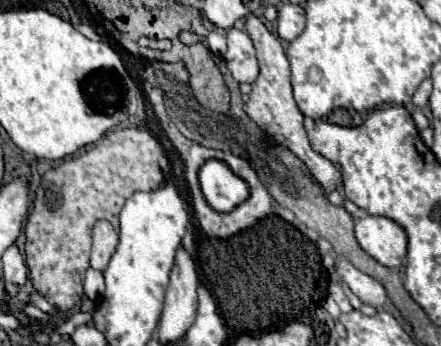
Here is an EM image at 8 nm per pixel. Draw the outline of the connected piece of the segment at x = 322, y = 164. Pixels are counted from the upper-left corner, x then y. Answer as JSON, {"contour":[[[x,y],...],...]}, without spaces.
{"contour":[[[247,16],[245,20],[245,28],[249,38],[255,44],[257,50],[257,60],[259,60],[259,76],[251,86],[251,94],[249,94],[249,102],[245,104],[245,112],[259,124],[259,128],[263,128],[263,132],[267,132],[269,140],[275,140],[277,144],[289,148],[293,154],[297,154],[297,158],[303,160],[303,164],[309,168],[311,176],[321,184],[325,196],[329,196],[333,190],[337,190],[343,182],[341,172],[321,154],[313,152],[309,140],[307,140],[307,132],[303,126],[303,114],[295,104],[293,92],[291,92],[291,82],[289,82],[289,62],[285,56],[285,50],[281,46],[281,42],[263,26],[263,22],[257,16]]]}

